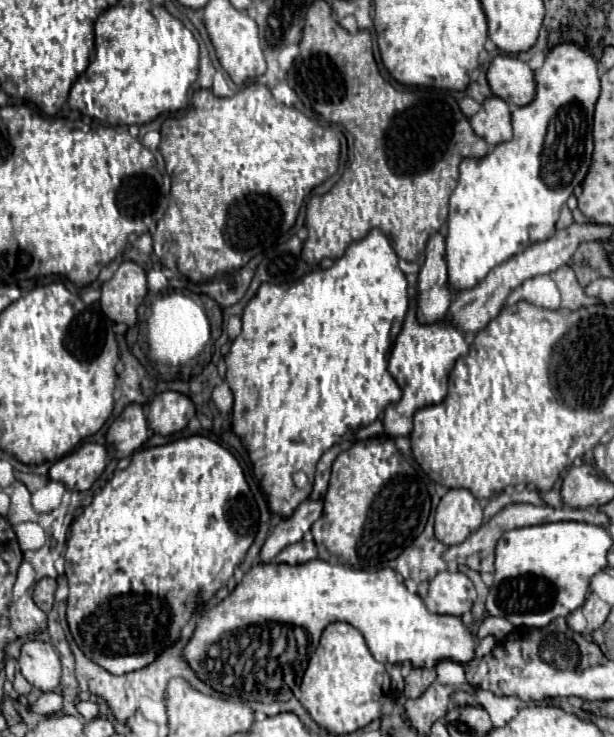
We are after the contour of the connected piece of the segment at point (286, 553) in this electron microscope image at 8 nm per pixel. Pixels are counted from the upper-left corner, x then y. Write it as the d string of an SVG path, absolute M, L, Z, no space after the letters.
M300 540L298 544L286 546L274 562L286 562L286 564L304 564L308 560L314 560L318 556L318 548L312 540Z

